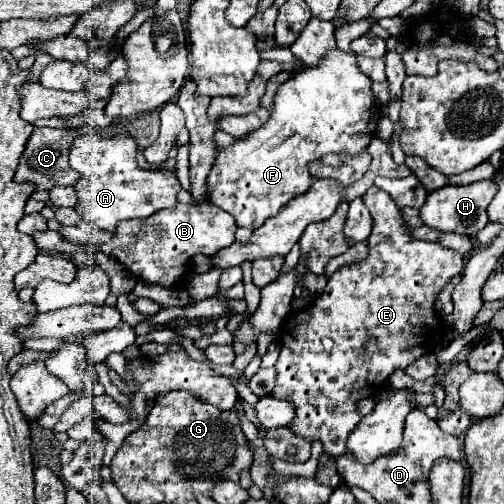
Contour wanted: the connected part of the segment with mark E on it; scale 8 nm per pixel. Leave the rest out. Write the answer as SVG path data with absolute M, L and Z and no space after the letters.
M371 186L365 192L363 202L373 216L373 232L367 240L367 258L339 268L327 280L323 294L319 294L311 306L291 312L289 318L285 318L279 330L281 354L275 364L277 380L271 392L273 398L287 400L295 406L295 418L289 424L289 430L307 442L319 440L323 444L323 452L331 460L317 466L315 478L335 488L343 484L335 468L335 458L345 452L347 436L361 420L357 404L369 398L395 370L405 370L443 340L445 324L439 314L435 316L435 302L451 278L463 270L461 254L445 250L433 242L417 240L409 234L409 226L389 194Z

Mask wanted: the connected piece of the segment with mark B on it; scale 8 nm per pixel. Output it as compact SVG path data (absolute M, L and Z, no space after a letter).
M177 204L173 210L159 210L149 218L119 222L113 238L97 246L99 252L119 260L137 280L173 288L181 278L181 264L189 264L193 254L211 256L217 250L227 248L235 240L235 230L235 218L215 204Z

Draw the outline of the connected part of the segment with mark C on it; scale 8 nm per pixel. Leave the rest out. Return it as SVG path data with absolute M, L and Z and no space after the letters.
M35 128L17 164L17 172L13 176L15 182L31 182L35 184L35 190L45 192L55 186L75 186L79 182L79 174L69 166L69 150L73 138L77 138L81 132L81 128Z

